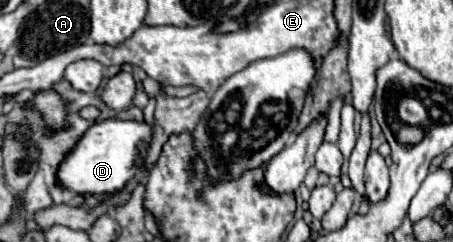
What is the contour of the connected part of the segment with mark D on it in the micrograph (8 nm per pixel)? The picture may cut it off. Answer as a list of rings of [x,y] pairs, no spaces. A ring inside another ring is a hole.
[[[104,120],[92,124],[60,162],[58,166],[60,186],[76,194],[104,194],[104,192],[122,190],[138,174],[150,138],[152,138],[152,128],[144,122]]]

